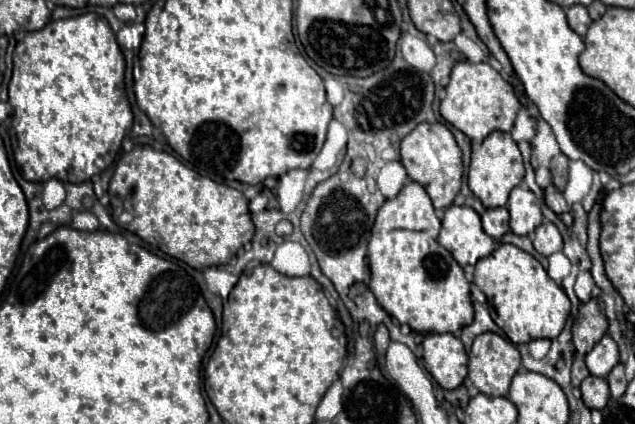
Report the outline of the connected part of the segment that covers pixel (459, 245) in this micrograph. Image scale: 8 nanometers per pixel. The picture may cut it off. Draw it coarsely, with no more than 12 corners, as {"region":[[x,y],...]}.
{"region":[[450,206],[436,240],[460,266],[494,250],[470,206]]}

